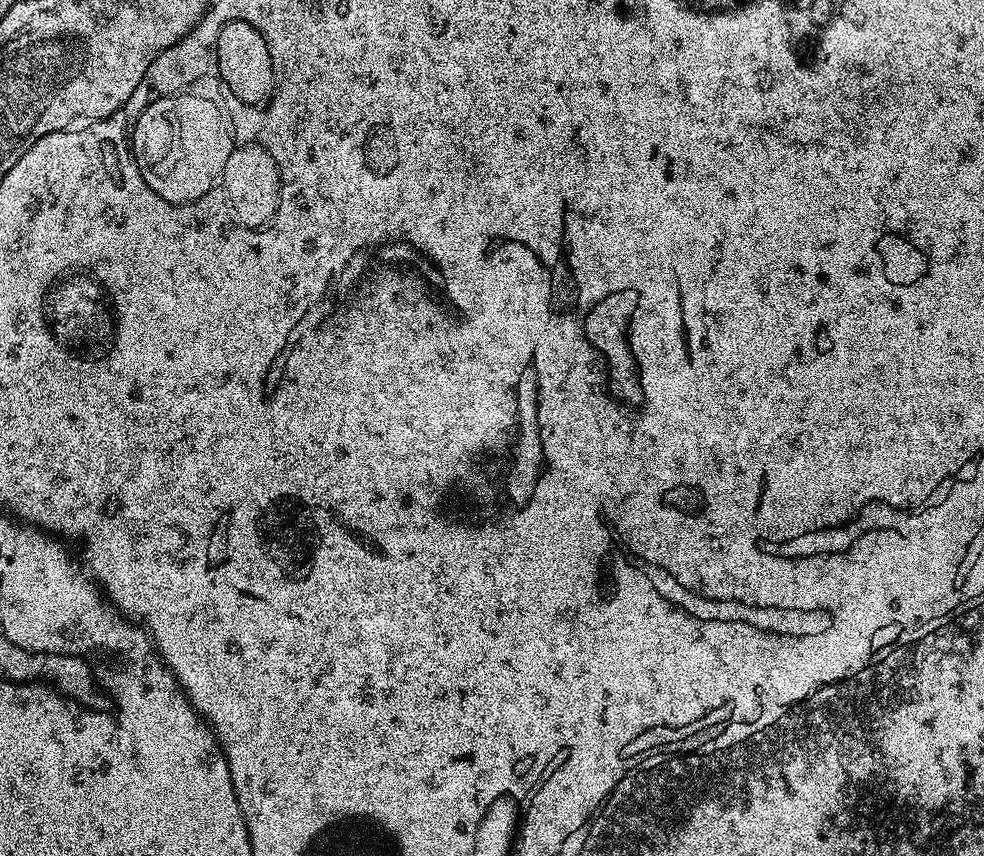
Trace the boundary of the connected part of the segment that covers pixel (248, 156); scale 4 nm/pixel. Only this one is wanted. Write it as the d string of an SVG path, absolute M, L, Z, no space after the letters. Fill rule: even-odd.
M252 142L249 148L236 146L226 161L218 188L219 191L224 191L222 199L228 207L229 218L240 220L242 230L260 232L272 224L282 206L283 169L280 169L279 163L275 161L274 153L263 148L259 142Z

